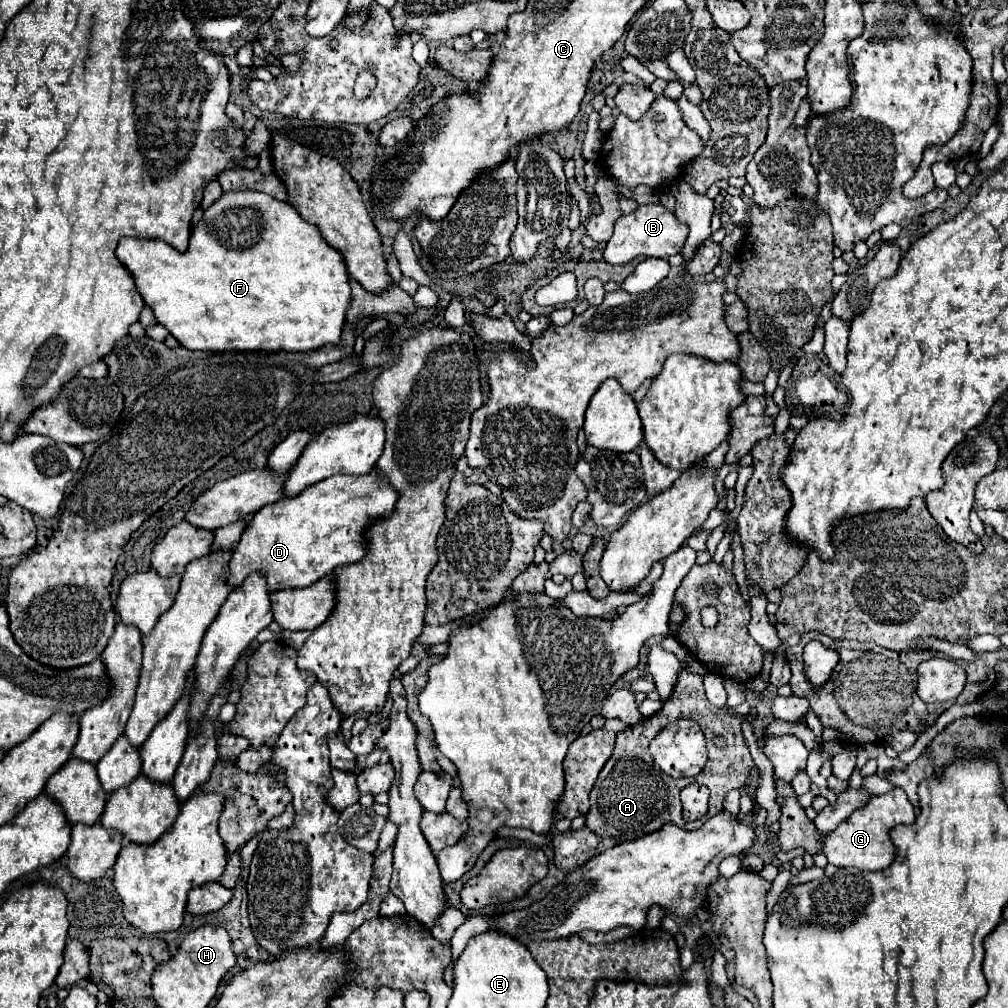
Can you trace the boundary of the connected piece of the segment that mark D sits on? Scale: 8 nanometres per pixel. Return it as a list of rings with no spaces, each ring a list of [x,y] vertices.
[[[372,470],[364,476],[330,476],[302,490],[296,498],[278,500],[258,510],[232,550],[226,584],[240,588],[252,572],[266,576],[268,592],[302,588],[328,576],[334,568],[364,556],[360,532],[372,516],[386,516],[396,504],[396,490]]]

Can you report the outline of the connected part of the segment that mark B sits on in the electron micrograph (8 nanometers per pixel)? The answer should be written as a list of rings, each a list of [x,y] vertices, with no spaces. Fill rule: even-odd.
[[[638,204],[632,214],[620,216],[614,234],[604,248],[604,260],[608,264],[628,264],[636,256],[652,256],[652,258],[670,258],[672,254],[680,254],[688,236],[688,224],[680,222],[672,210],[662,204]]]

